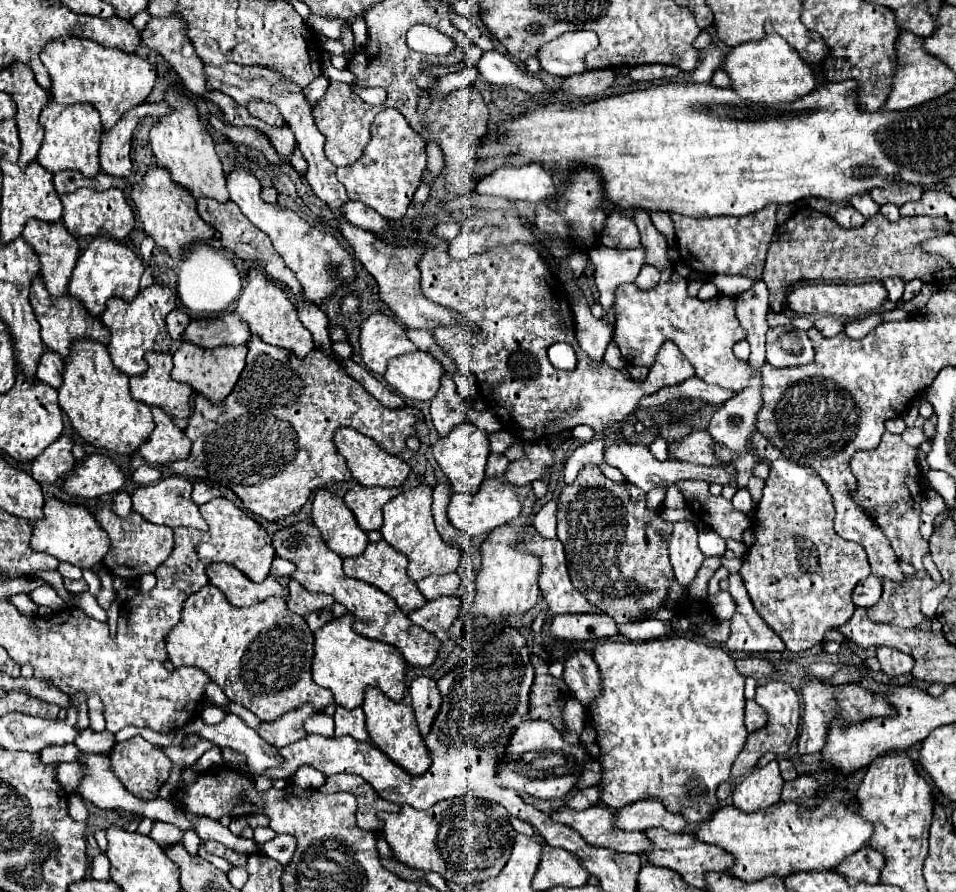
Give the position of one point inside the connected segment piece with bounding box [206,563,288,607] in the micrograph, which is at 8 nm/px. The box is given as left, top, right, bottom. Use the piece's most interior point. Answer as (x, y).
(240, 591)

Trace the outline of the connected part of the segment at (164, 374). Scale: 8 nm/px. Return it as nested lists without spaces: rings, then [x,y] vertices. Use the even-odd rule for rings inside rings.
[[[150,351],[146,353],[146,361],[148,361],[148,369],[142,375],[130,377],[130,391],[132,397],[136,401],[144,401],[146,405],[158,405],[160,409],[164,409],[170,417],[176,419],[186,419],[192,411],[190,407],[190,397],[194,393],[194,389],[186,383],[178,383],[170,377],[172,371],[172,353],[158,353],[158,351]]]

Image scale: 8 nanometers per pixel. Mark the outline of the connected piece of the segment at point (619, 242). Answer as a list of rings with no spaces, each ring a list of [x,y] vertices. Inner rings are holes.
[[[614,211],[606,219],[606,227],[602,231],[600,243],[606,247],[616,247],[616,249],[634,249],[640,245],[640,233],[638,227],[634,225],[634,219],[628,217],[626,213]]]

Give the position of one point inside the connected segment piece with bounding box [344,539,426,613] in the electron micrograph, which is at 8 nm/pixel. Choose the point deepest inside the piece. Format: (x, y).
(381, 565)

